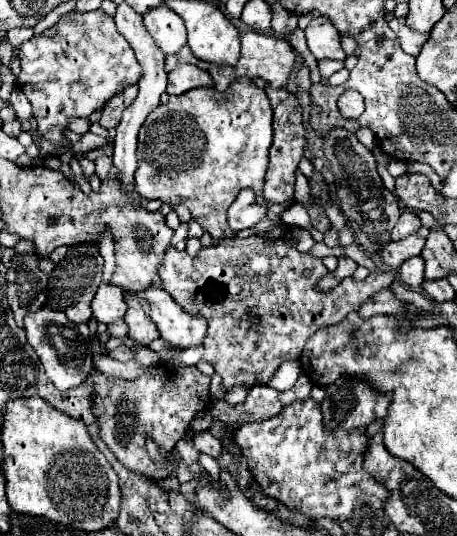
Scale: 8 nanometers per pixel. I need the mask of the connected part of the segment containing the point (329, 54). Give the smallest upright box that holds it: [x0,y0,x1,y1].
[304,17,346,61]

